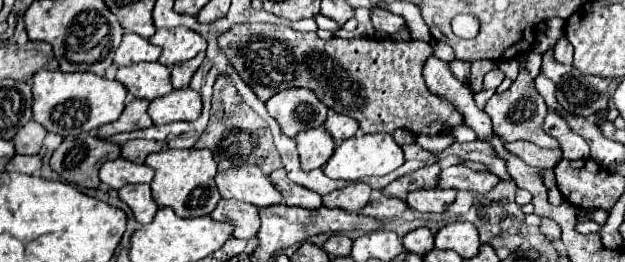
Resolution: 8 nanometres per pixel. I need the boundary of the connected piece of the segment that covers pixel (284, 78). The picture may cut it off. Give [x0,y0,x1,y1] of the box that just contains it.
[217,23,465,137]

